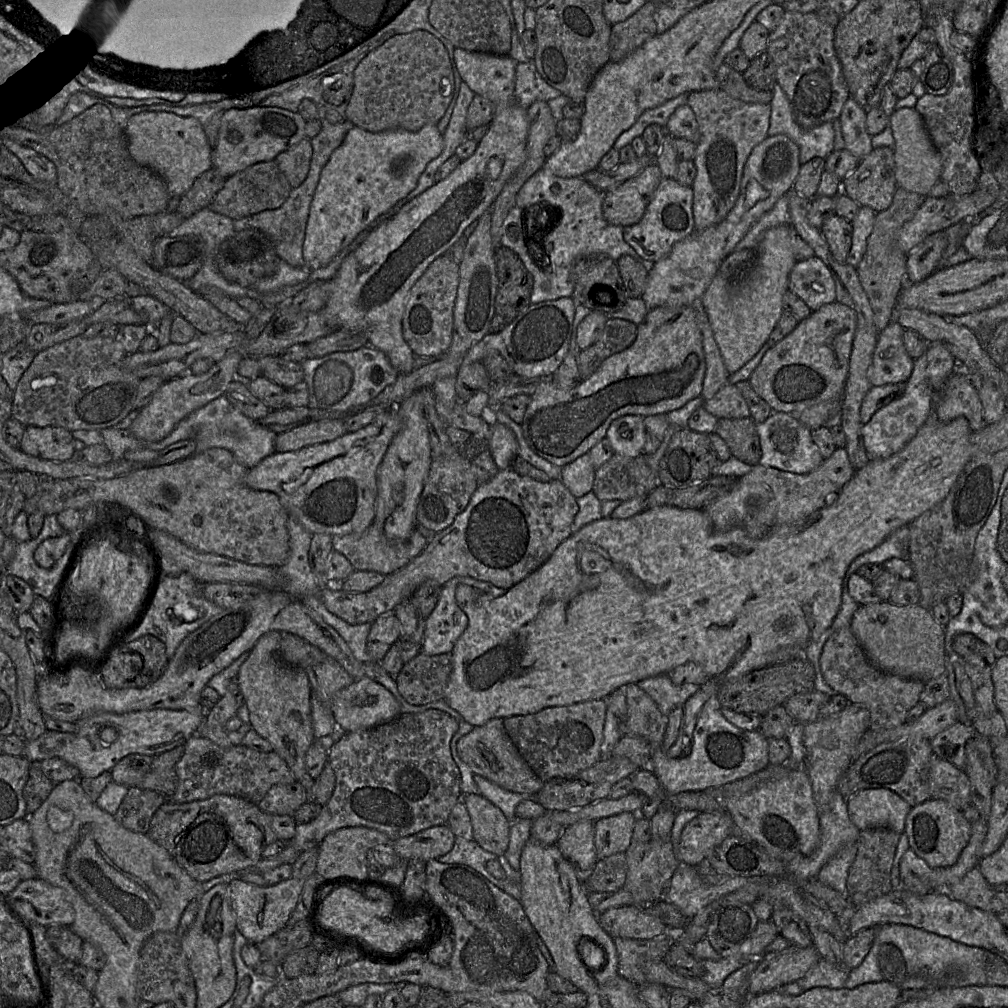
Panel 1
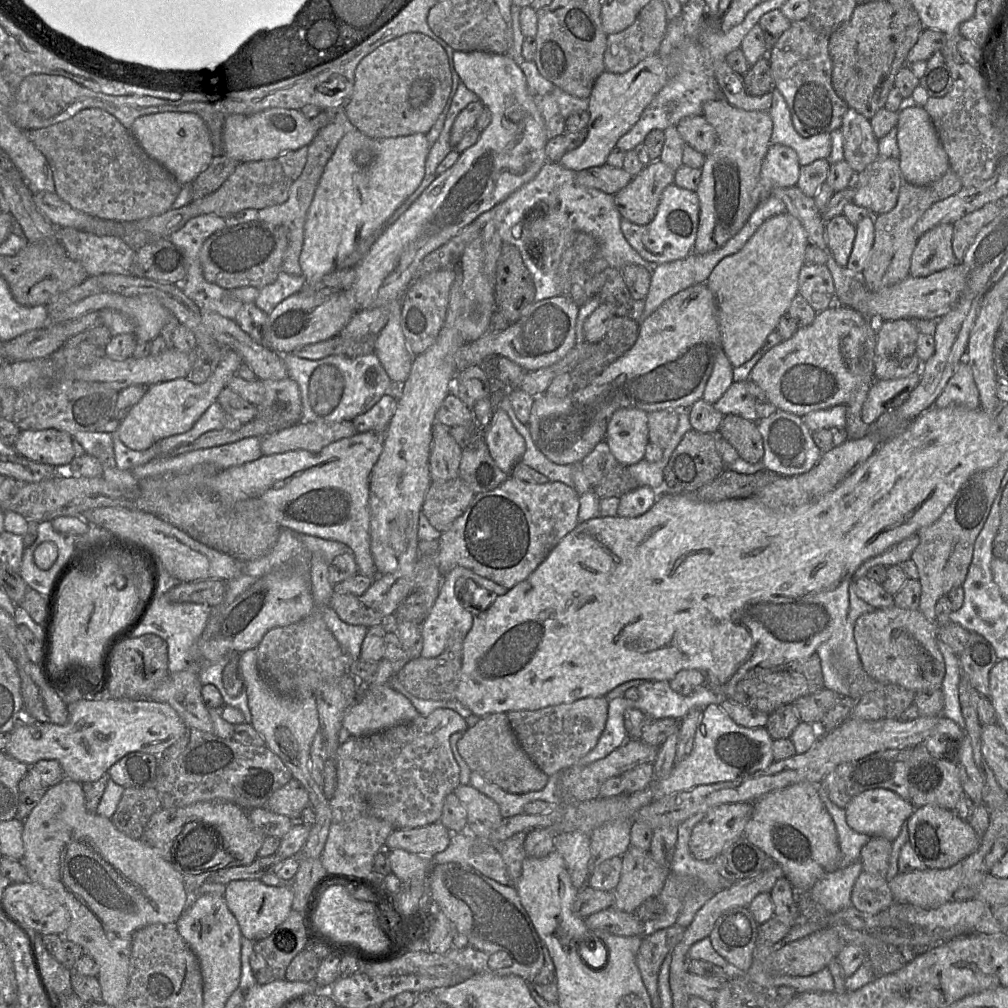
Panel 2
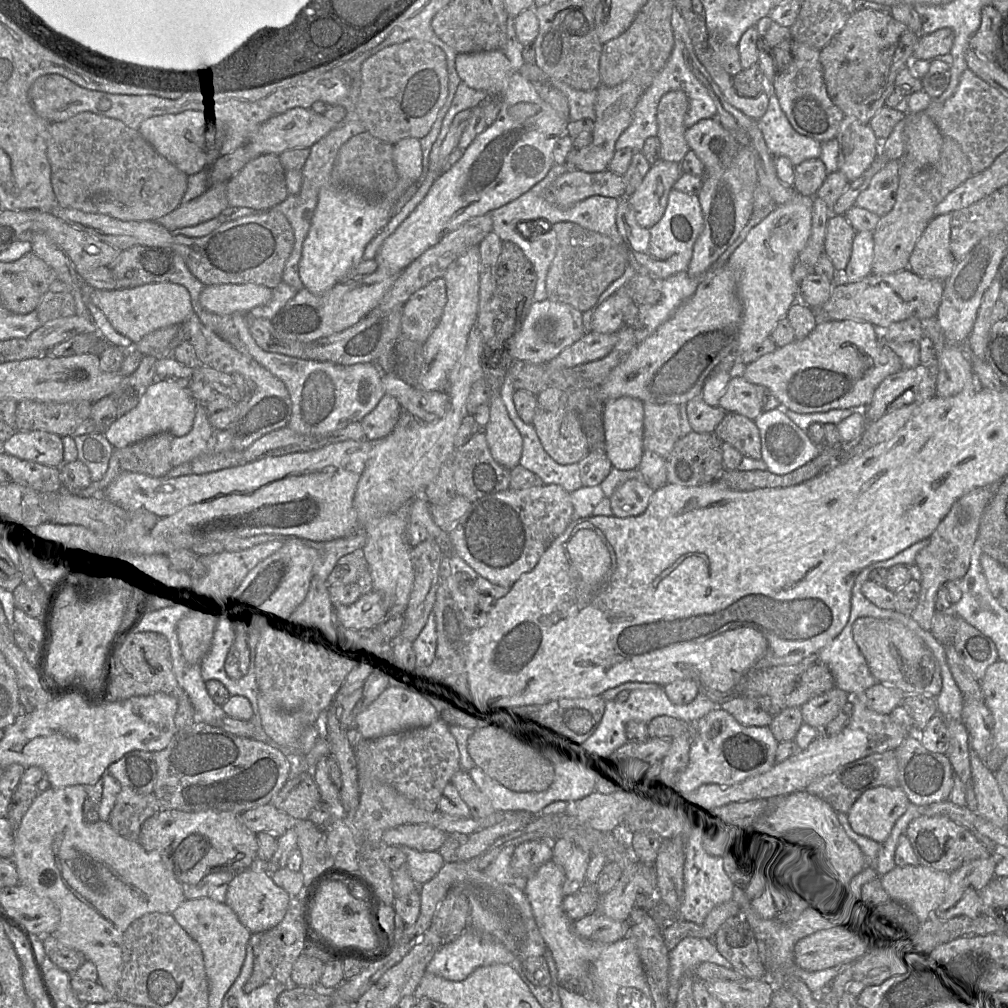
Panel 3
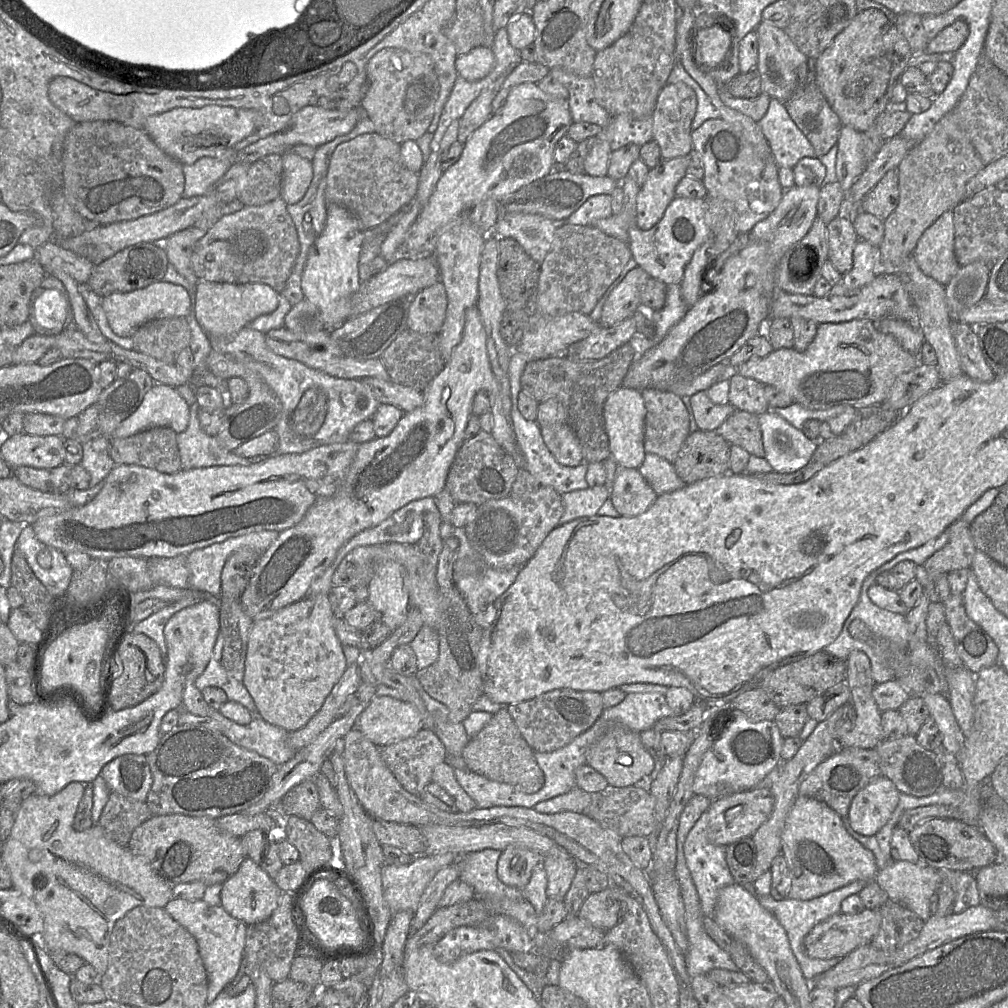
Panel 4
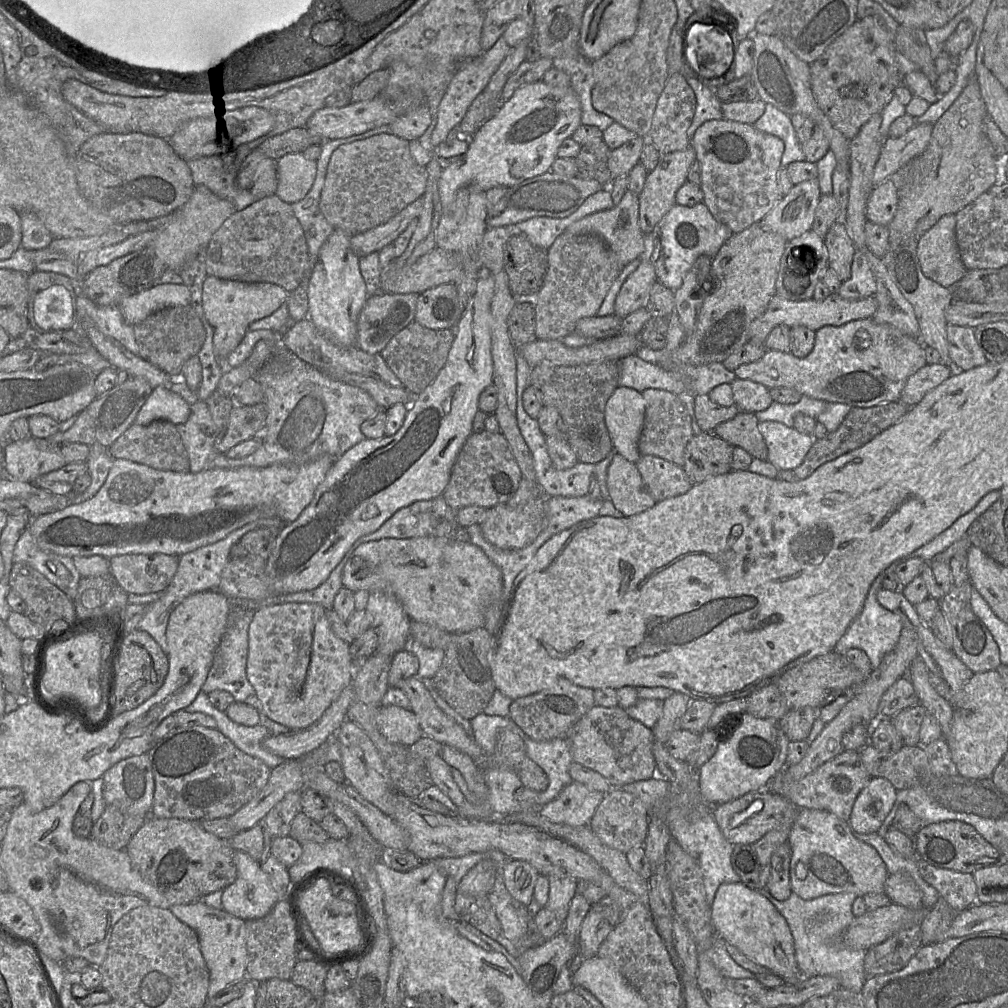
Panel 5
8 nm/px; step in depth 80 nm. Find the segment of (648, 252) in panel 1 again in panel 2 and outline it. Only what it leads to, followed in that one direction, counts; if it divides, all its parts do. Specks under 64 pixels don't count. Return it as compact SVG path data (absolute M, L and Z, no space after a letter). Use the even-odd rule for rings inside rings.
M668 185L661 193L653 220L646 225L637 225L621 218L621 230L626 241L646 261L654 264L682 260L694 253L694 244L699 224L699 199L695 191Z

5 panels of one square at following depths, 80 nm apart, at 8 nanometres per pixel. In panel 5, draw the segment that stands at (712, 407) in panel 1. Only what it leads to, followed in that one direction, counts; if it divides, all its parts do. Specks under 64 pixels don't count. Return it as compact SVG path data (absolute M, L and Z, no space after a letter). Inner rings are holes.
M735 378L730 384L734 404L741 411L756 413L767 409L773 402L770 389L760 383Z

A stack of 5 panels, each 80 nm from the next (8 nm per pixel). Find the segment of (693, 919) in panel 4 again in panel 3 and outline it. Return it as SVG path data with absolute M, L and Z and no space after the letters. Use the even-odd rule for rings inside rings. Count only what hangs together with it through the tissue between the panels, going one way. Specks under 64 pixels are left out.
M687 937L669 953L669 985L667 999L675 1004L680 979L689 971L695 972L702 962L711 962L719 966L733 969L733 965L720 954L713 939Z

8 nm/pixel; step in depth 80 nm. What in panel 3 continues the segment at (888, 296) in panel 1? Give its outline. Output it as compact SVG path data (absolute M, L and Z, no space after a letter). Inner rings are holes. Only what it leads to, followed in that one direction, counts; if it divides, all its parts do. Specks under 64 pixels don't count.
M943 136L939 160L922 166L908 160L905 155L900 159L899 186L897 200L893 209L880 217L873 232L874 256L872 274L891 274L909 267L909 259L917 241L934 217L935 207L943 199L971 176L971 165L960 145L952 138Z

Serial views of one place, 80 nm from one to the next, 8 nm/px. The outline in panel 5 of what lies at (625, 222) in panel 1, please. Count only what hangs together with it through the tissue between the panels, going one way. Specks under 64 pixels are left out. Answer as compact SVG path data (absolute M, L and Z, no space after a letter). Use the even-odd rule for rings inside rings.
M689 146L684 150L662 155L656 168L648 173L639 199L639 227L644 235L653 231L667 212L676 204L675 195L678 189L687 181L687 173L696 160L694 149Z

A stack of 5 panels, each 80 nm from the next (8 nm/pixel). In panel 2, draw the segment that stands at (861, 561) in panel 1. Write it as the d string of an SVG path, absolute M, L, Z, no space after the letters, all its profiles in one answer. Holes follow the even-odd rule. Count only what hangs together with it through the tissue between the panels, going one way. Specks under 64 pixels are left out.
M913 534L892 546L882 554L867 559L854 572L851 583L856 582L861 577L865 577L868 570L873 566L882 565L885 567L890 567L910 560L911 555L915 548L918 546L919 542L919 536L917 534Z

